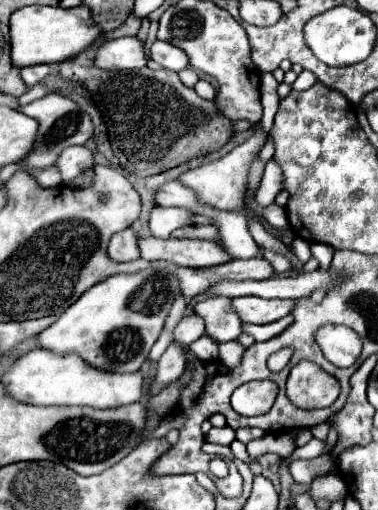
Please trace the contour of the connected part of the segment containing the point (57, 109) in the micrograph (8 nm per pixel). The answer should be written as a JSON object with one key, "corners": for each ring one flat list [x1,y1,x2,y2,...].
{"corners":[[56,92,46,94,44,98,34,100,34,102,30,102,28,106,22,106,22,108,18,108,18,110,20,110,22,114,30,116,30,118,36,118,38,124,40,124,32,152,30,152,24,160,20,160,20,164,22,164,24,168,28,168,28,170,44,170,44,168,54,166,64,148,68,148,68,146,78,146,78,144,86,144,86,142,90,140,92,132,94,132,92,122,90,122,90,116,84,114,84,112,80,112,76,102,72,102,72,100,68,100,66,96,56,94]]}

